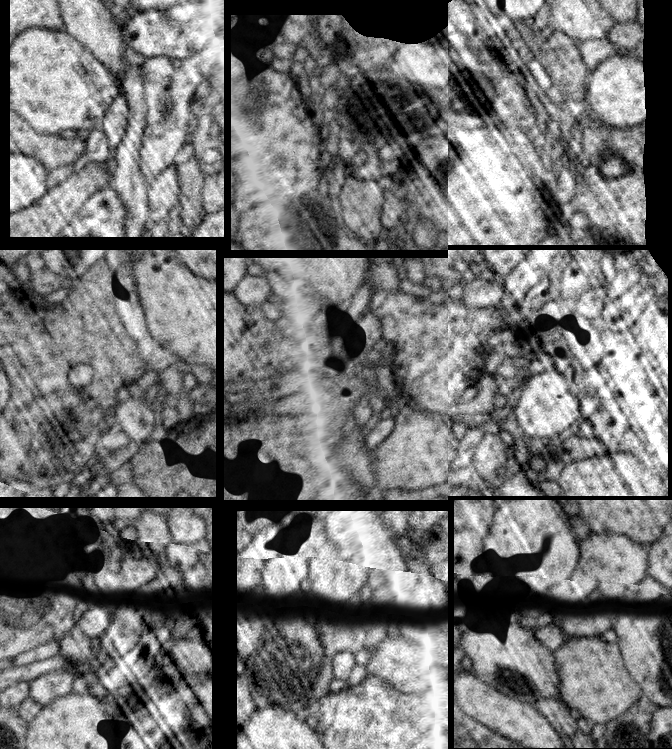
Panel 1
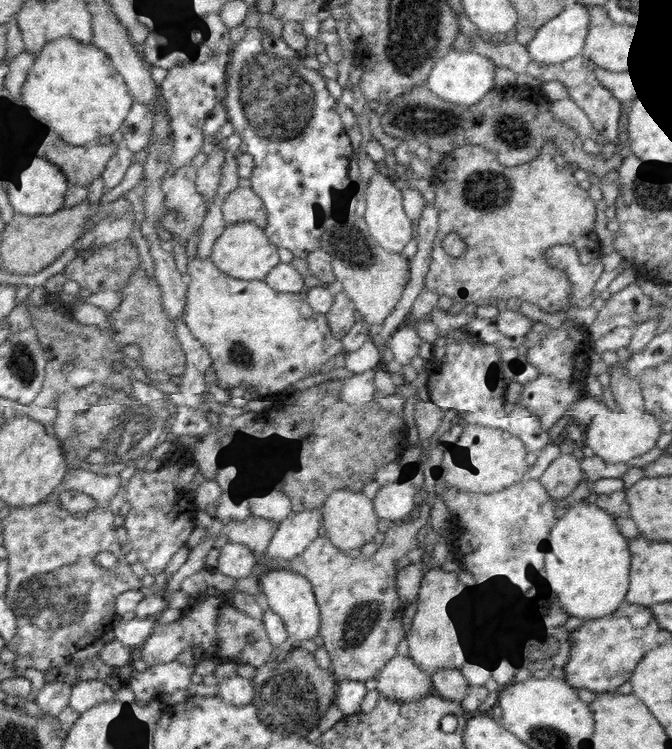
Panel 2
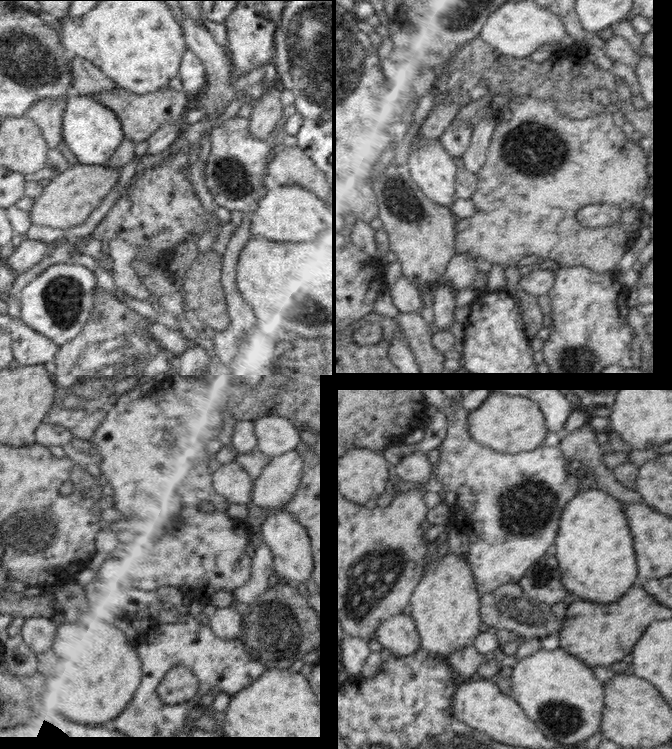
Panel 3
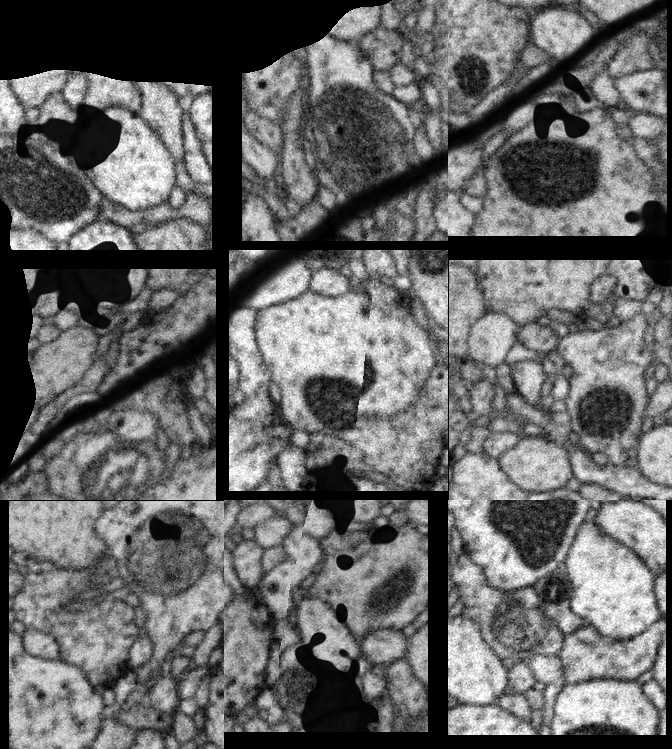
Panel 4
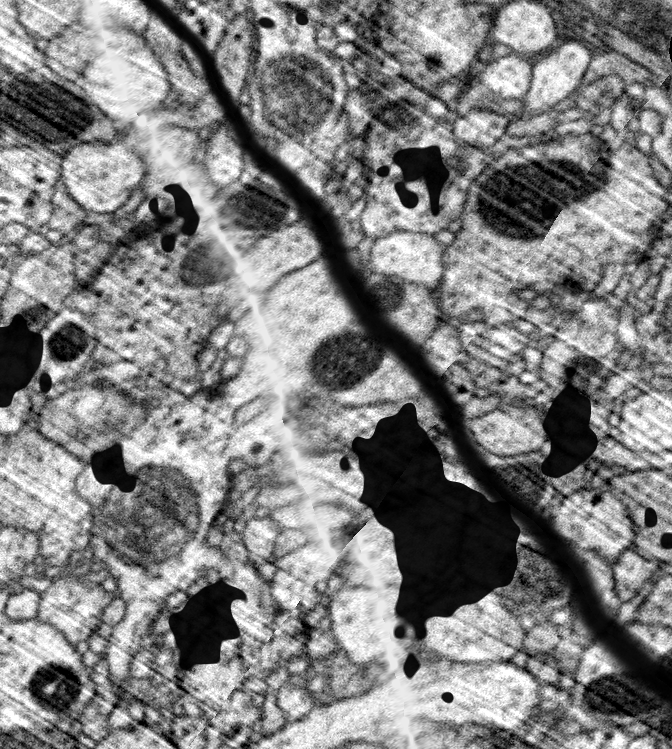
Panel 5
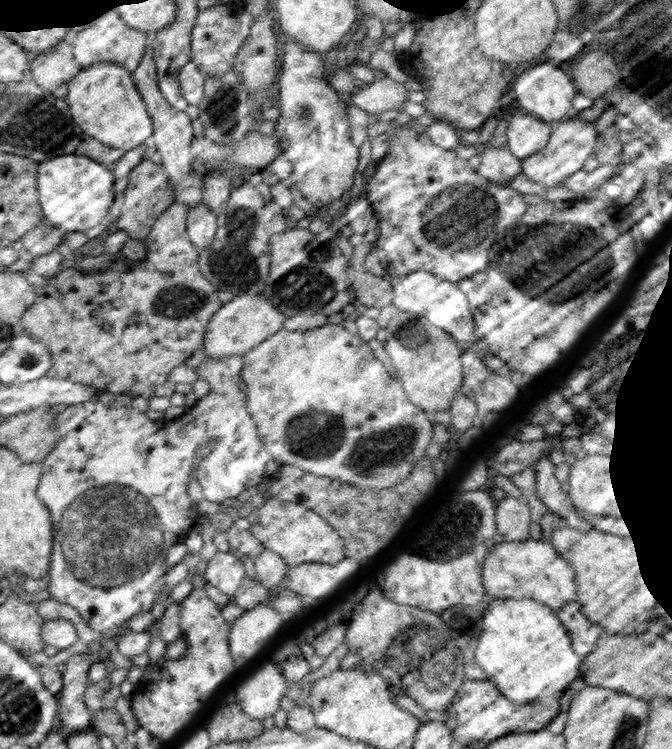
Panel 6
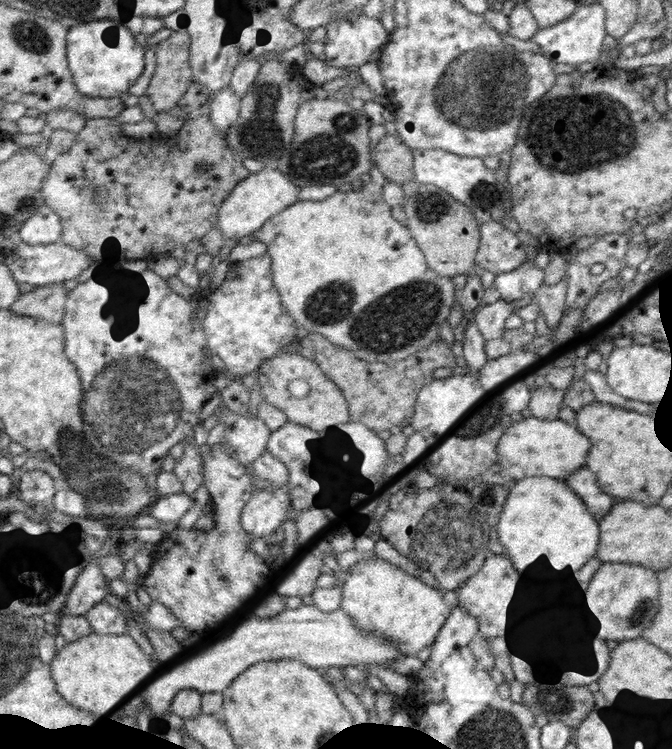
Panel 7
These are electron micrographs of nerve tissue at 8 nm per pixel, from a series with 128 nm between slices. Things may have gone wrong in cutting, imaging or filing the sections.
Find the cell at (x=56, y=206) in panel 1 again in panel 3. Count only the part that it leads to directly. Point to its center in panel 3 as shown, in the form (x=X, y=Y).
(x=66, y=202)

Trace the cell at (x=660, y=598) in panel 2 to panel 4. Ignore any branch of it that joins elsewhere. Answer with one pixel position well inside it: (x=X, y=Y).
(x=637, y=527)

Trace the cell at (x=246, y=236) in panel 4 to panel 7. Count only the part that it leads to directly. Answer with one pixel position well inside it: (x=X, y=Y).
(x=224, y=109)

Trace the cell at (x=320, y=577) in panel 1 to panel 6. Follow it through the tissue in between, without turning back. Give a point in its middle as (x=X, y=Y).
(x=298, y=534)

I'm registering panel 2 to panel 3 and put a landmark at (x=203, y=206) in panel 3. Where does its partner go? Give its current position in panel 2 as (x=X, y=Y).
(x=158, y=253)

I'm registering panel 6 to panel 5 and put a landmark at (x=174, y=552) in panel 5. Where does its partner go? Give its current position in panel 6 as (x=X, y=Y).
(x=130, y=575)

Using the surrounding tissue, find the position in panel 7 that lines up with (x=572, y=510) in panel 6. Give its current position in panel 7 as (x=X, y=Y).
(x=603, y=389)

